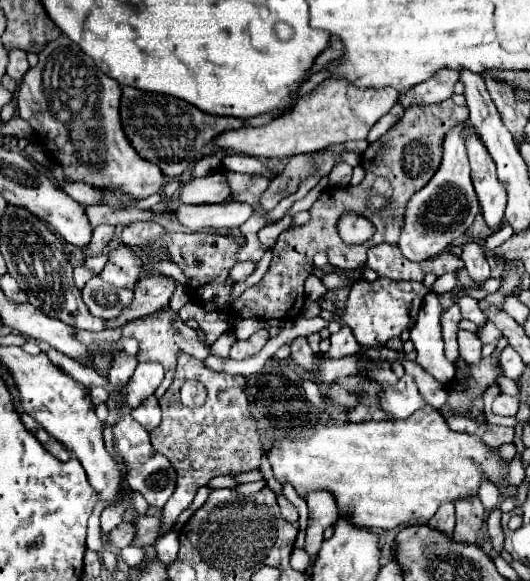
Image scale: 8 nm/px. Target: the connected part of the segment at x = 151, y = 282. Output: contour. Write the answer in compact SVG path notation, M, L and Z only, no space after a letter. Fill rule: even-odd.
M148 277L140 279L140 283L134 289L134 299L132 305L128 305L120 317L108 319L104 329L116 329L136 317L144 317L148 313L154 313L154 309L160 305L166 305L170 301L170 295L174 291L174 281L164 279L164 277Z

